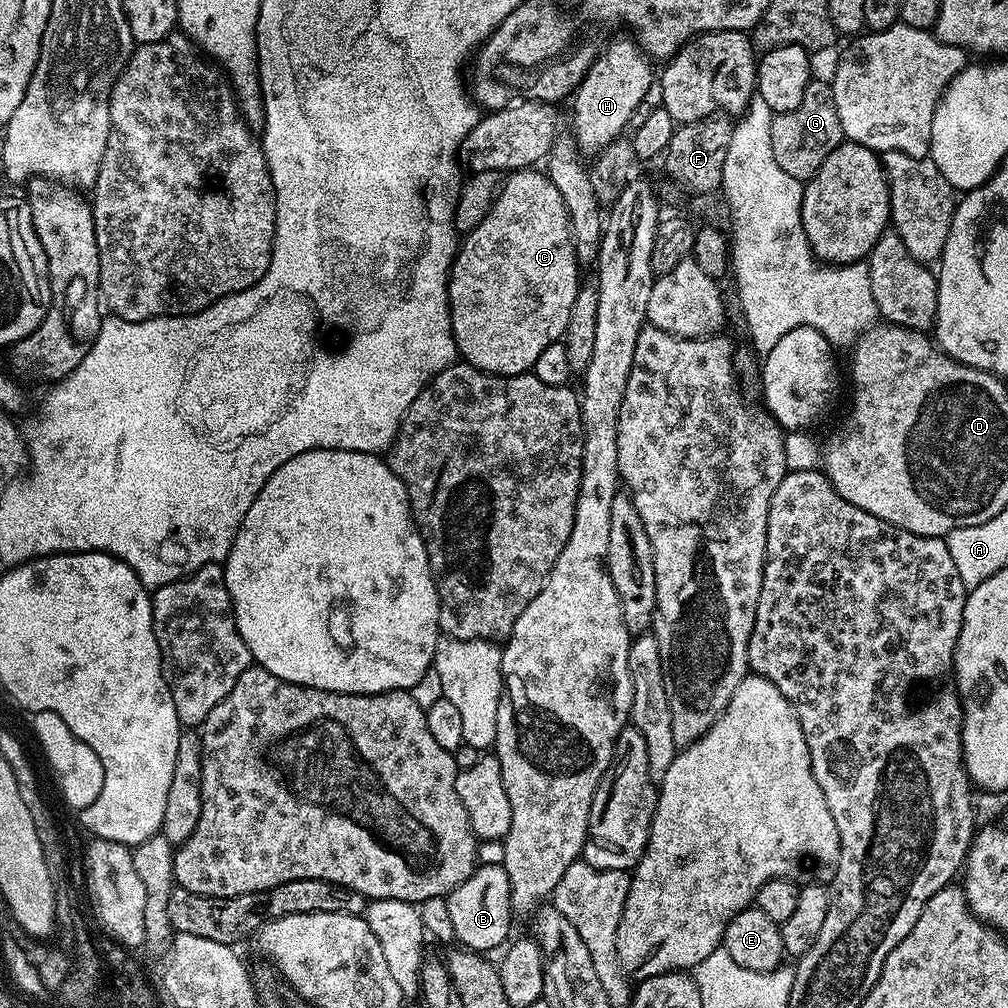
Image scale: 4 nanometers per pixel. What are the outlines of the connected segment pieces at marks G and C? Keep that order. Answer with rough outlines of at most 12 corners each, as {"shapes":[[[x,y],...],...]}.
{"shapes":[[[832,85],[772,117],[774,159],[807,182],[845,140]],[[547,171],[503,177],[448,271],[459,359],[532,372],[582,283]]]}

